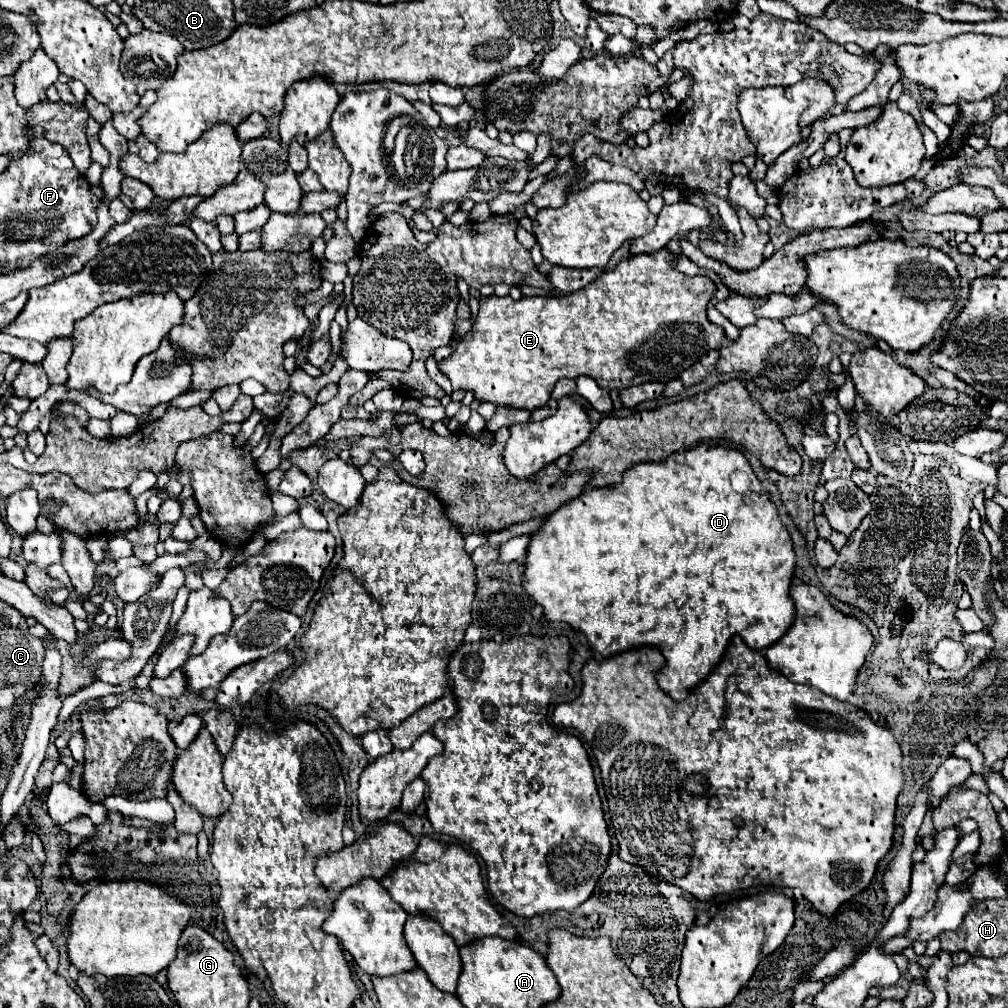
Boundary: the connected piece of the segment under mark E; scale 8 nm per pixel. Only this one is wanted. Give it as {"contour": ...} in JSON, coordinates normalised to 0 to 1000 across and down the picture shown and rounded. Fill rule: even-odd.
{"contour":[[[661,248],[631,252],[627,258],[619,258],[609,268],[595,272],[581,286],[562,294],[516,298],[508,298],[506,294],[478,294],[468,327],[454,337],[454,345],[446,355],[435,359],[435,365],[446,375],[450,387],[468,387],[474,397],[522,407],[540,403],[556,375],[585,373],[599,387],[615,387],[647,377],[669,377],[677,367],[720,339],[718,325],[706,321],[700,312],[710,282],[702,274],[681,274],[673,270],[671,258],[671,252],[663,252]]]}

